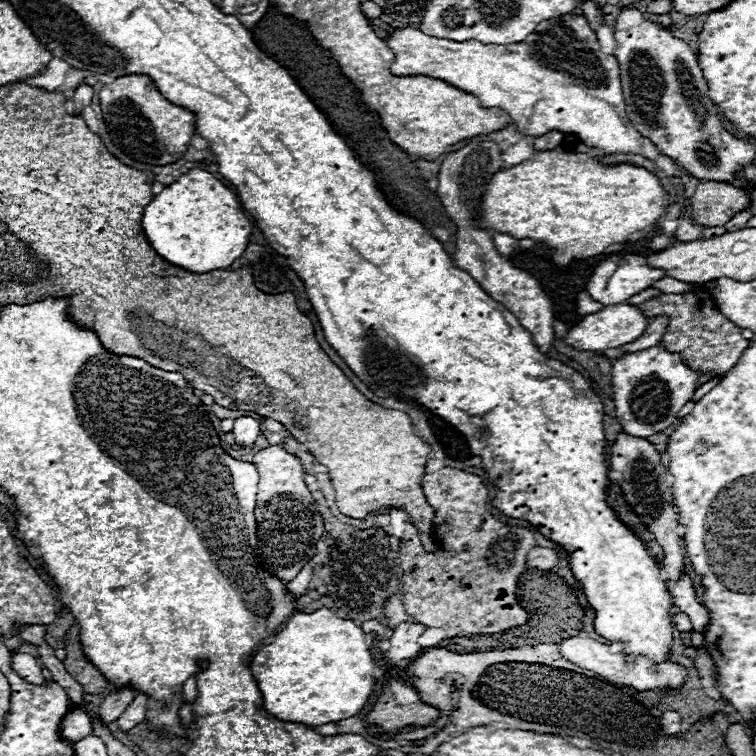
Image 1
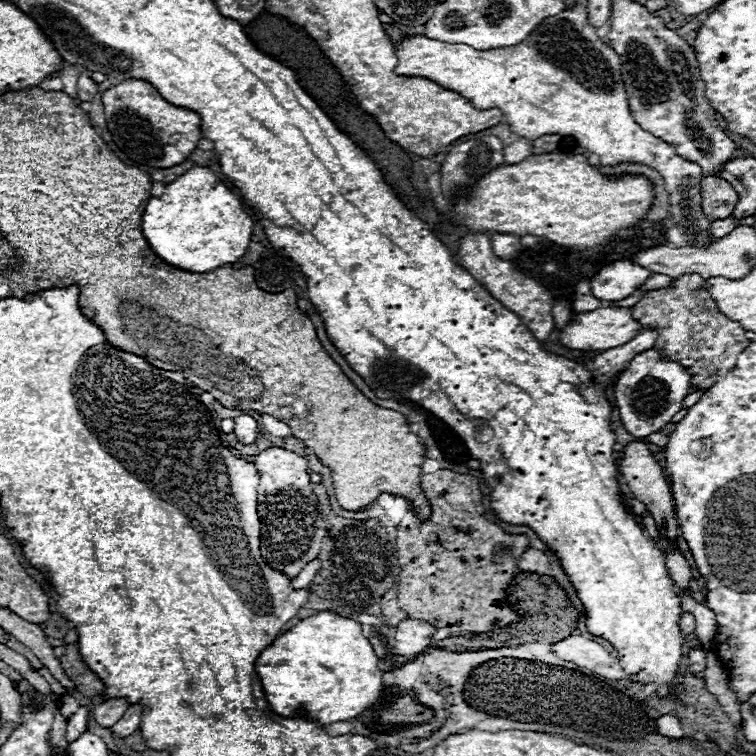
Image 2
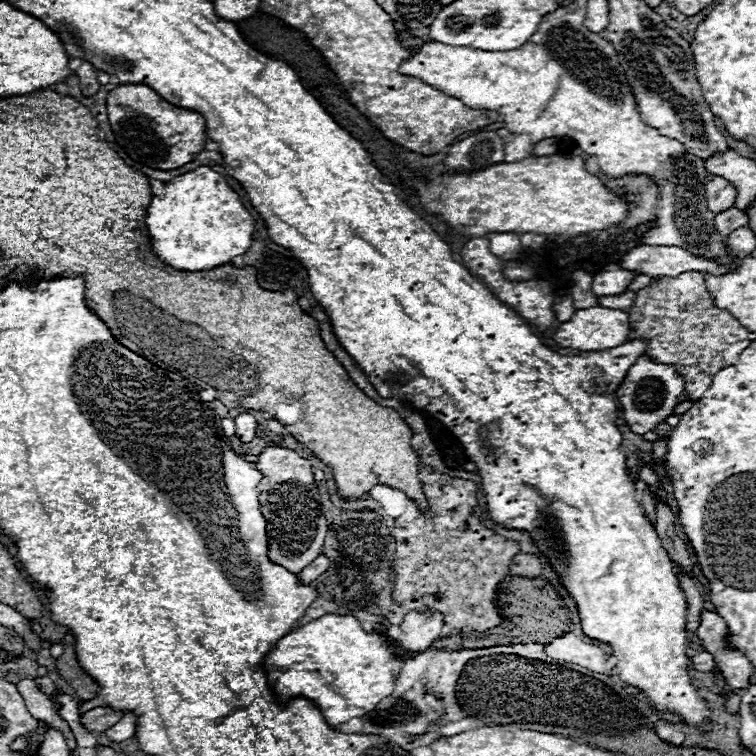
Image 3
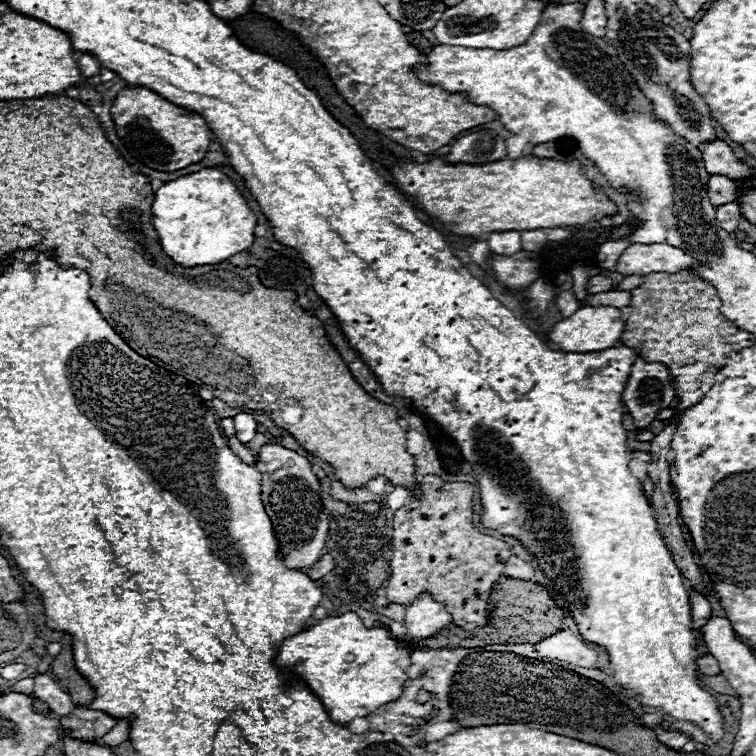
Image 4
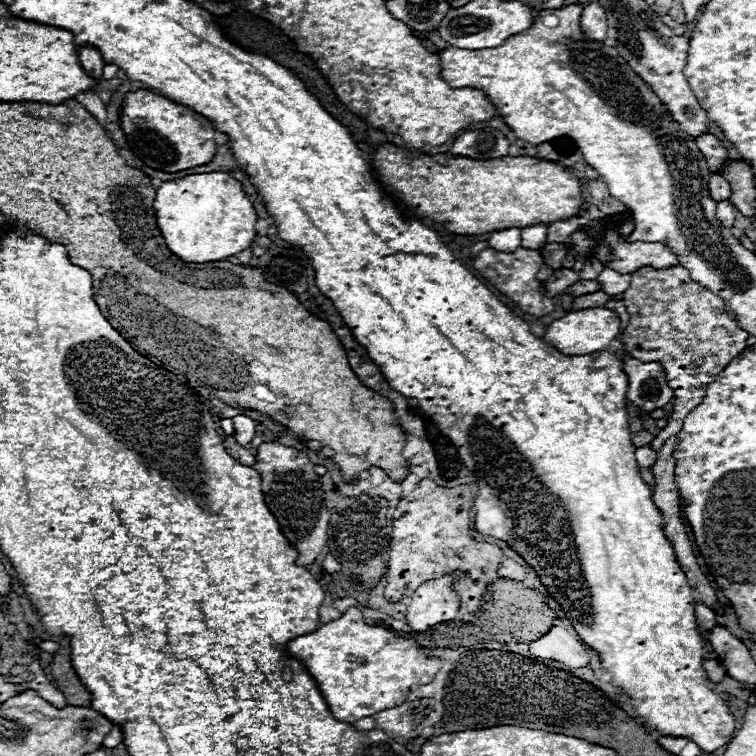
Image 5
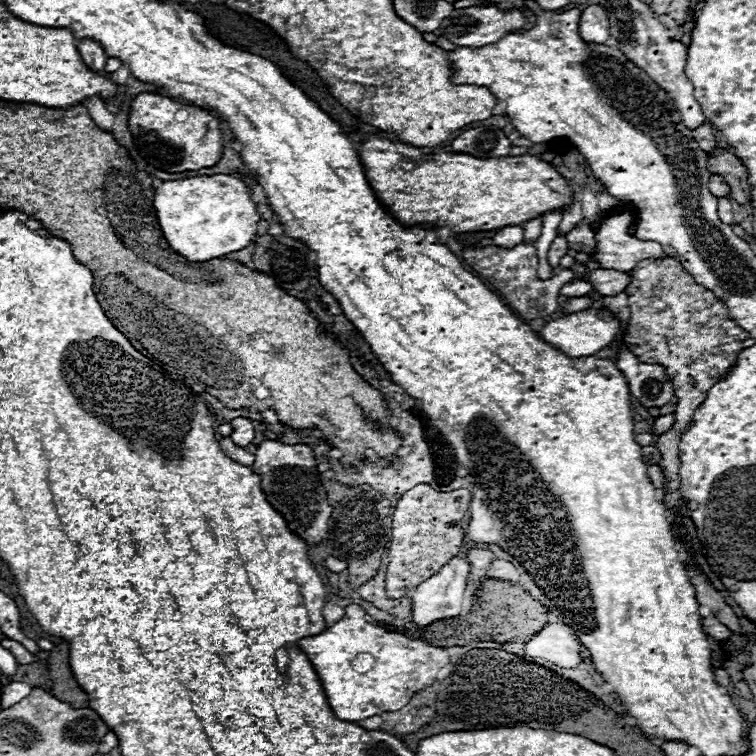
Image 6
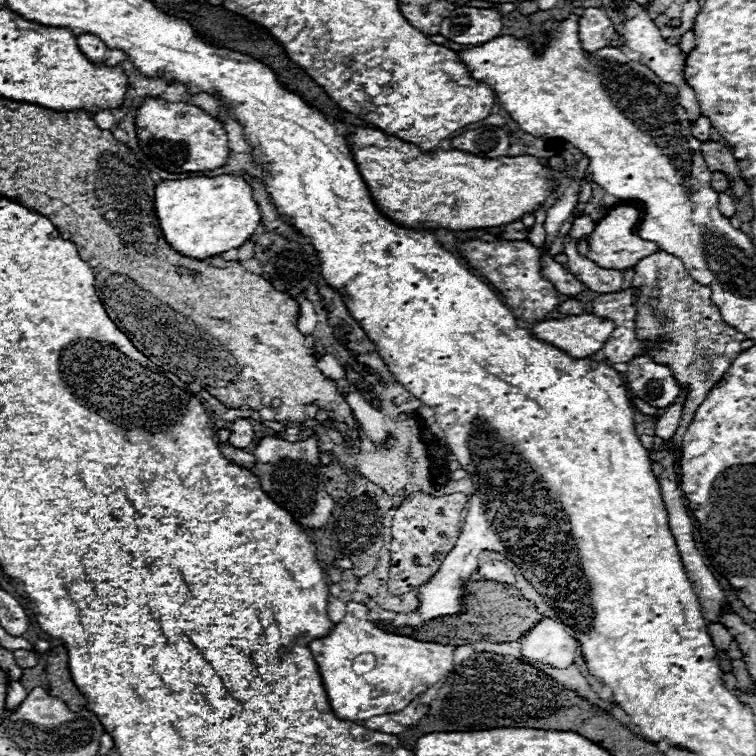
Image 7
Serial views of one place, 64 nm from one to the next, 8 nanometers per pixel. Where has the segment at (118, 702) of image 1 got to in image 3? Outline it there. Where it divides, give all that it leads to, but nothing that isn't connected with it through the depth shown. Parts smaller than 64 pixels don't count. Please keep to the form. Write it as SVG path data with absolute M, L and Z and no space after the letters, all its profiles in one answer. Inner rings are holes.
M94 708L82 714L80 724L88 730L88 732L106 732L108 728L112 728L118 720L122 718L120 712L114 712L110 708Z

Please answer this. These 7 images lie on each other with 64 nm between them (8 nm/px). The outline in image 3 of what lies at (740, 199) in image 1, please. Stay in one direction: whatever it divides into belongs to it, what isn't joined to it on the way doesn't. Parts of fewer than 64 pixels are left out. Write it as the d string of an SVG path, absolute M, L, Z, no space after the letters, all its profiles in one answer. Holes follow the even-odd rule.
M708 176L706 178L706 200L712 212L728 210L730 206L734 206L736 188L720 176Z

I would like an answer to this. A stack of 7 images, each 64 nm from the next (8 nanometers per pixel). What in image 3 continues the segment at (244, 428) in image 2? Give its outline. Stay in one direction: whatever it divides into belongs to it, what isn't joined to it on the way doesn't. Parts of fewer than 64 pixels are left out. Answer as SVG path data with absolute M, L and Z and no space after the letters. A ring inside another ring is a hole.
M240 414L234 418L236 422L236 436L242 440L242 442L250 442L254 436L256 436L256 430L258 430L258 422L254 420L252 414Z

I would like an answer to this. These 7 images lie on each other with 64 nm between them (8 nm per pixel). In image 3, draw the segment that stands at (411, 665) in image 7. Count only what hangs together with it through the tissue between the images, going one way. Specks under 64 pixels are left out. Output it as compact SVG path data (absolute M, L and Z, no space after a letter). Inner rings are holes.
M324 614L322 618L300 626L280 638L264 660L264 668L276 696L286 702L294 696L306 696L328 718L330 726L360 718L376 708L380 700L394 694L396 674L404 660L380 632L364 632L358 618Z

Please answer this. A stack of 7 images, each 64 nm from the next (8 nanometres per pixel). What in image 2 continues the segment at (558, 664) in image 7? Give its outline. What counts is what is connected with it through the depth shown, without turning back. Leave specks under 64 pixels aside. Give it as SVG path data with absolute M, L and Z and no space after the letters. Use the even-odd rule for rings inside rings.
M568 636L556 644L552 644L552 652L560 658L560 660L566 660L566 662L574 662L582 668L588 668L608 680L620 680L620 678L626 678L626 680L632 680L632 682L646 682L646 674L640 672L636 676L628 676L618 660L606 650L602 648L600 644L584 638L584 636Z

